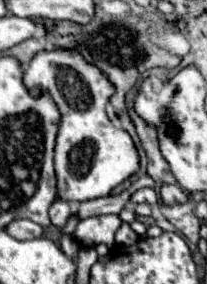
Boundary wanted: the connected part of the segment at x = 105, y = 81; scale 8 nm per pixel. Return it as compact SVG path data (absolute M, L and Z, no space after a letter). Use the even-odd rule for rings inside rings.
M76 49L40 51L30 61L24 73L24 81L30 89L48 89L62 113L54 151L60 199L82 203L88 199L106 197L116 185L140 169L136 143L124 129L114 127L106 113L106 105L116 93L116 87L110 83L108 75L102 69L90 65L82 53ZM66 89L70 89L72 95L68 95Z

